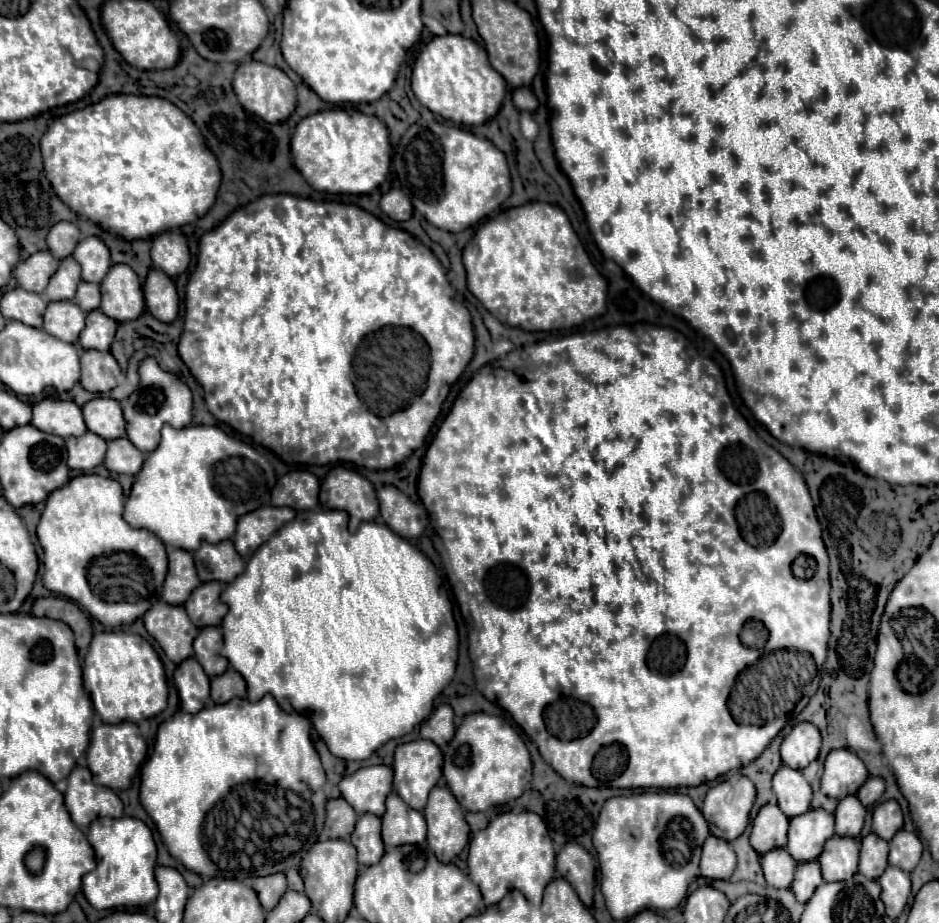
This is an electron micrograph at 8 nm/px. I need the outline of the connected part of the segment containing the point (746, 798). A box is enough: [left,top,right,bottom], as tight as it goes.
[701,778,755,840]

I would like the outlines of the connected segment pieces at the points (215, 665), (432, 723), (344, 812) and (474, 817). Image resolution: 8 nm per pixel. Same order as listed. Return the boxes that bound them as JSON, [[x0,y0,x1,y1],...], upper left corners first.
[[193,626,229,678],[421,704,455,746],[323,798,357,840],[467,812,489,832]]

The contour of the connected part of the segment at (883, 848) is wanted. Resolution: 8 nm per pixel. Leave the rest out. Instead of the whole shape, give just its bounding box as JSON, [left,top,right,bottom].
[859,834,889,878]

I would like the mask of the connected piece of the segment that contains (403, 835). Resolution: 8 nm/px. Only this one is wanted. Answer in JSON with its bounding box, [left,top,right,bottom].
[383,792,427,846]

